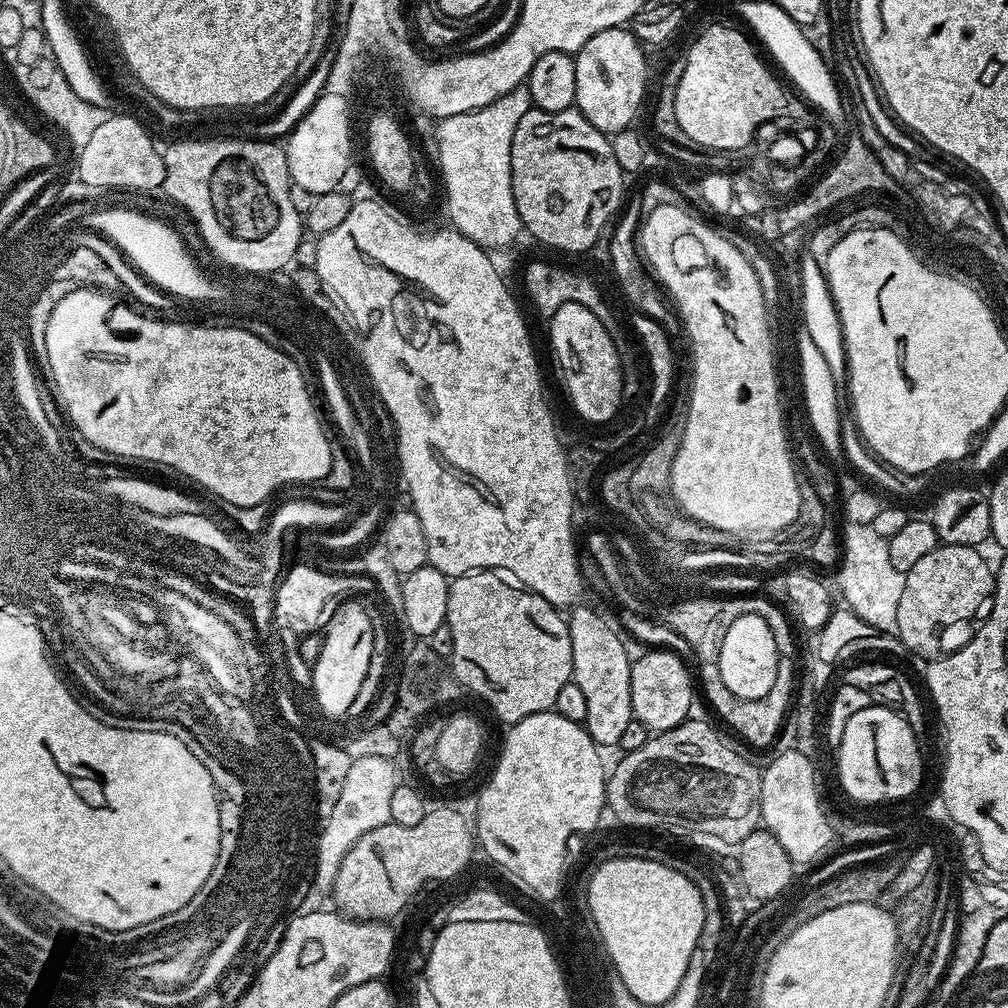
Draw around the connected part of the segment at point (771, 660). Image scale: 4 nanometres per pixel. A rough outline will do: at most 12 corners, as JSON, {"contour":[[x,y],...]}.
{"contour":[[759,611],[721,640],[720,677],[747,700],[770,694],[778,647]]}

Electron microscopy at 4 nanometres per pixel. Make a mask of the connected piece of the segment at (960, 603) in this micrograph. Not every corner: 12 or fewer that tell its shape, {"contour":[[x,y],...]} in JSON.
{"contour":[[940,544],[904,573],[895,635],[931,657],[936,631],[985,607],[979,547]]}

